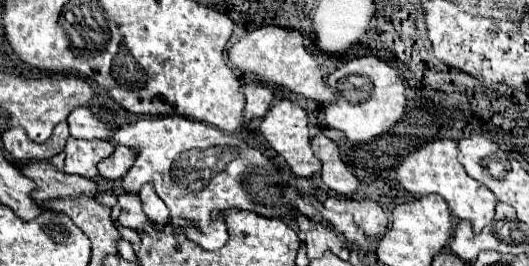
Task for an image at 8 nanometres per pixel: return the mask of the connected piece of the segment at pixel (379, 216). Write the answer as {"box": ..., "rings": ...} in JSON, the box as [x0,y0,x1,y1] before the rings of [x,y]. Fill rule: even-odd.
{"box":[324,197,388,237],"rings":[[[328,197],[324,201],[326,209],[332,209],[336,213],[352,213],[354,223],[370,237],[378,237],[386,233],[388,219],[382,211],[382,207],[376,201],[370,199],[346,199],[346,197]]]}

